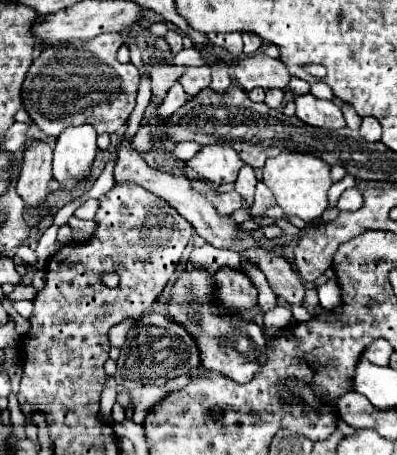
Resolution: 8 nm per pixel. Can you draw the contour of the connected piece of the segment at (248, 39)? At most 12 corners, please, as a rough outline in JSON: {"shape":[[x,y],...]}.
{"shape":[[242,32],[243,52],[258,51],[261,38],[251,32]]}

